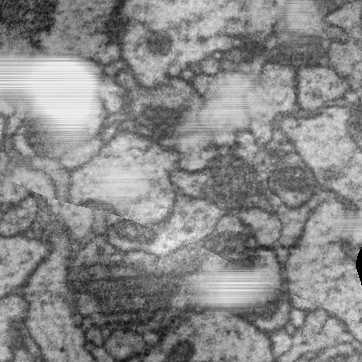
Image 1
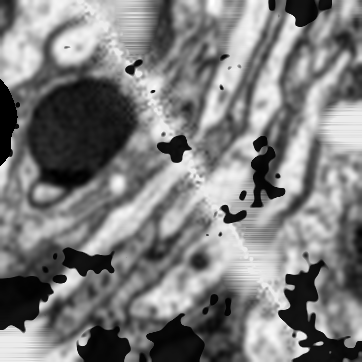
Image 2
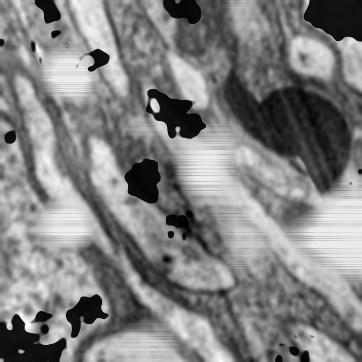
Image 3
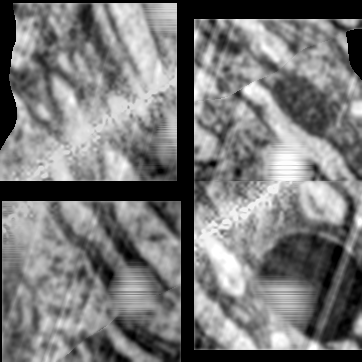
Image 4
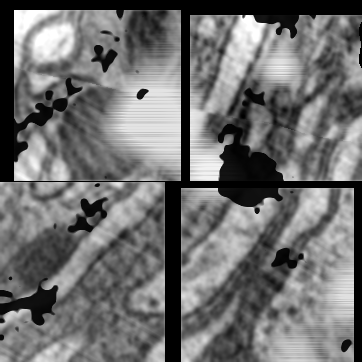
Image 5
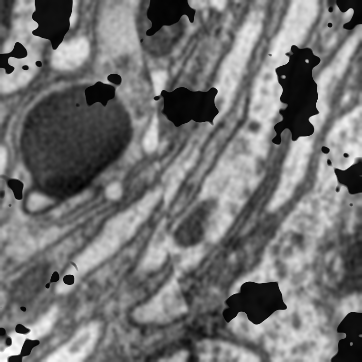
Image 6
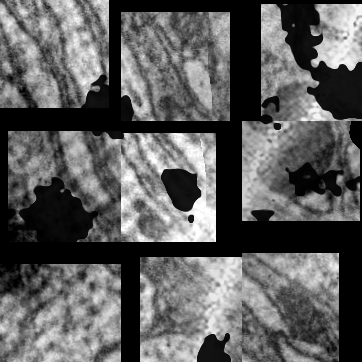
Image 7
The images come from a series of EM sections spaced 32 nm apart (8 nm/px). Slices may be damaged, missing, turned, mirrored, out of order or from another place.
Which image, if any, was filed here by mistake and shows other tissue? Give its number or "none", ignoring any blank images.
1

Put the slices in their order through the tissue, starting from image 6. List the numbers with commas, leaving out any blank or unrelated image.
6, 7, 2, 5, 4, 3

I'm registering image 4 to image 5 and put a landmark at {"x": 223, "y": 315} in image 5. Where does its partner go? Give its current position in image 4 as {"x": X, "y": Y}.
{"x": 122, "y": 338}

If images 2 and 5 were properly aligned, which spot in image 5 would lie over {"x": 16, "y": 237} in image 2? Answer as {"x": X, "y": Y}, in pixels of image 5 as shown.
{"x": 16, "y": 230}

